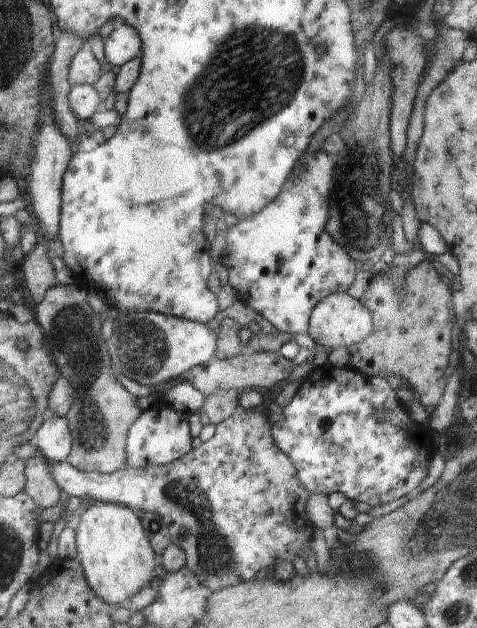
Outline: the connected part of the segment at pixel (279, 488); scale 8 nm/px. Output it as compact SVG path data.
M238 406L234 414L227 420L224 420L221 424L215 427L215 434L208 441L203 441L198 448L194 448L191 452L188 452L183 459L176 460L175 463L169 463L160 467L147 467L147 468L124 468L121 472L103 474L100 472L87 472L80 471L73 468L68 462L54 462L51 468L53 469L53 477L57 482L59 488L65 491L69 496L86 498L86 496L93 501L100 503L113 503L132 511L143 510L144 513L157 513L169 527L169 536L171 537L171 544L178 546L184 550L187 559L187 568L198 577L200 585L208 588L210 591L222 591L228 586L236 586L240 582L248 582L248 580L254 580L254 576L266 568L270 568L272 564L278 564L278 562L284 562L284 560L294 560L296 556L304 556L302 551L306 544L310 544L313 538L315 526L312 524L306 524L306 512L304 512L304 504L308 503L311 493L307 488L304 488L303 484L300 484L298 473L295 466L292 464L291 458L282 453L276 445L274 433L271 431L271 425L267 416L264 416L262 412L258 410L244 410Z

